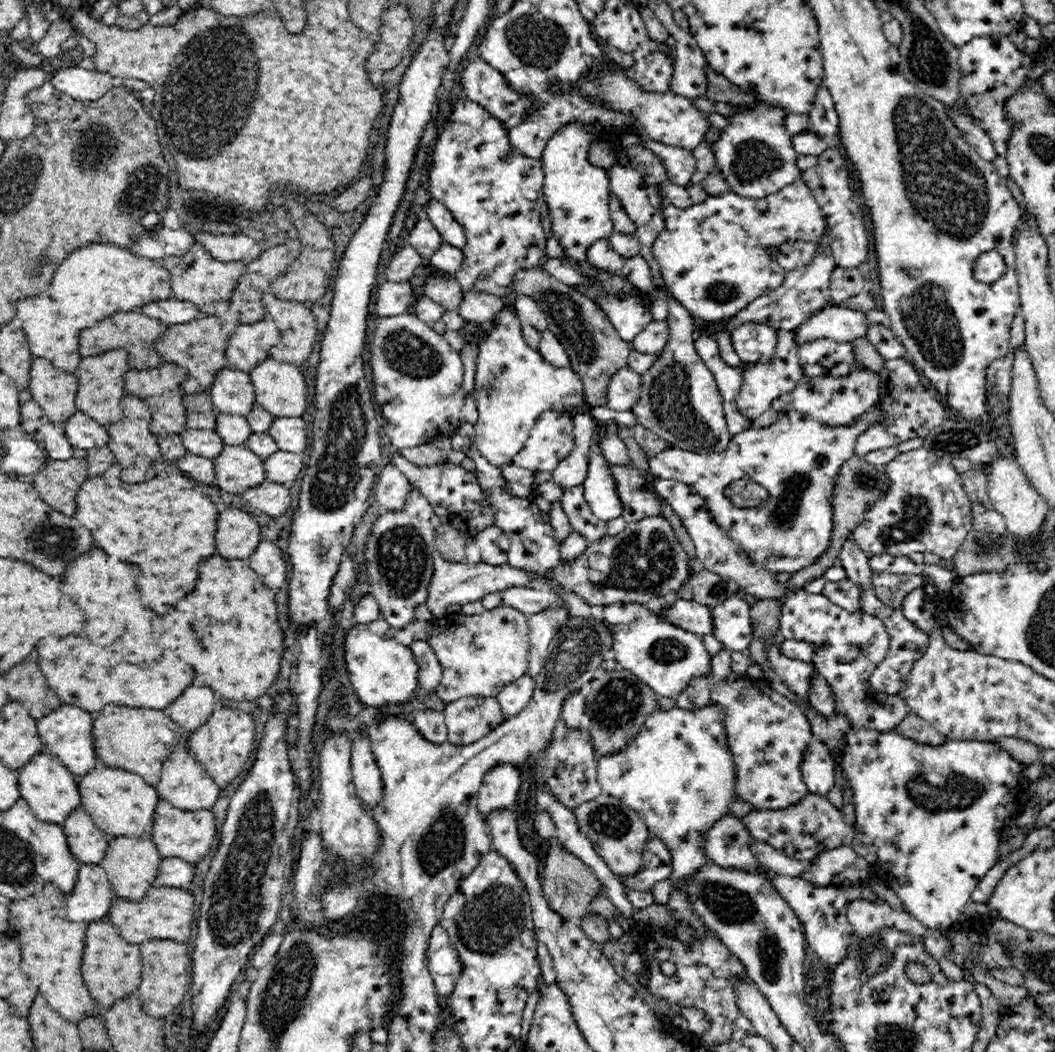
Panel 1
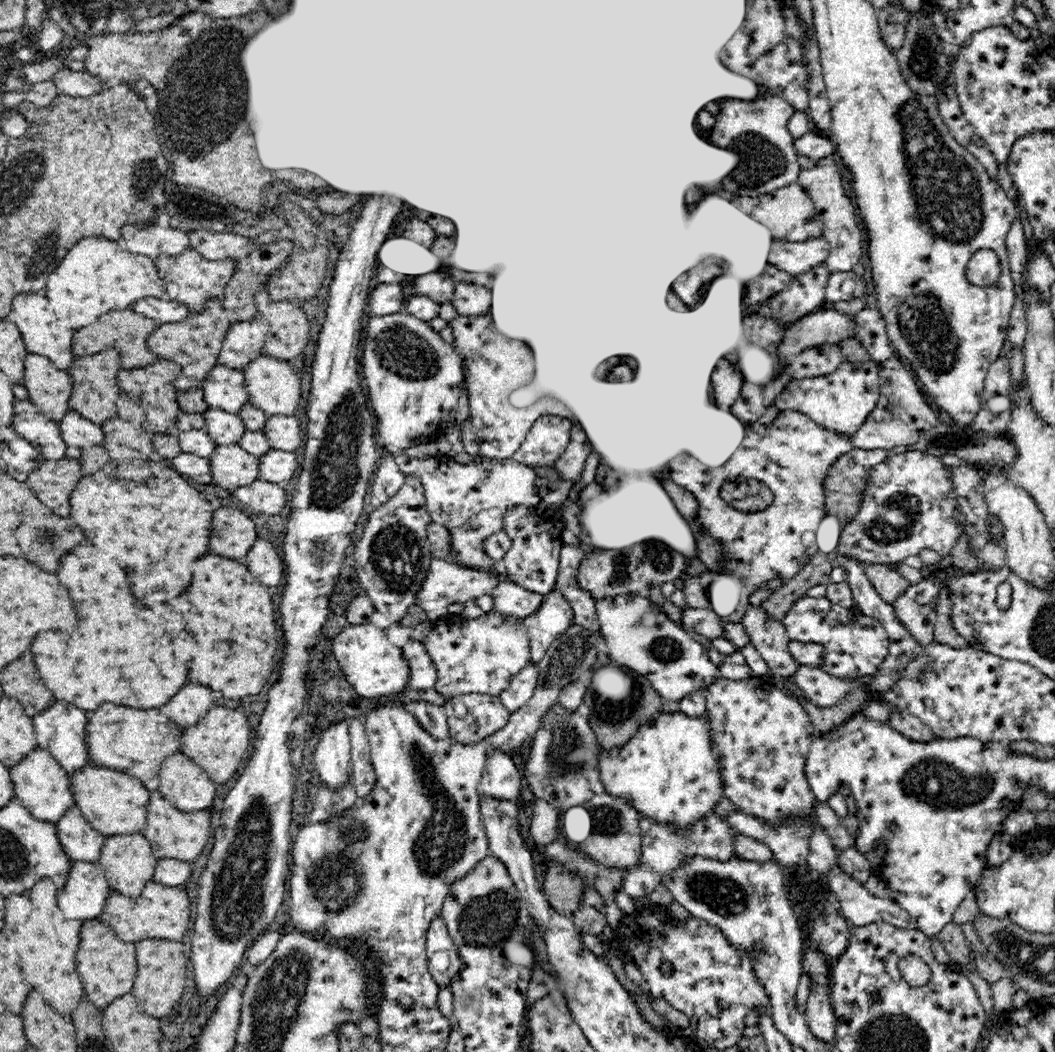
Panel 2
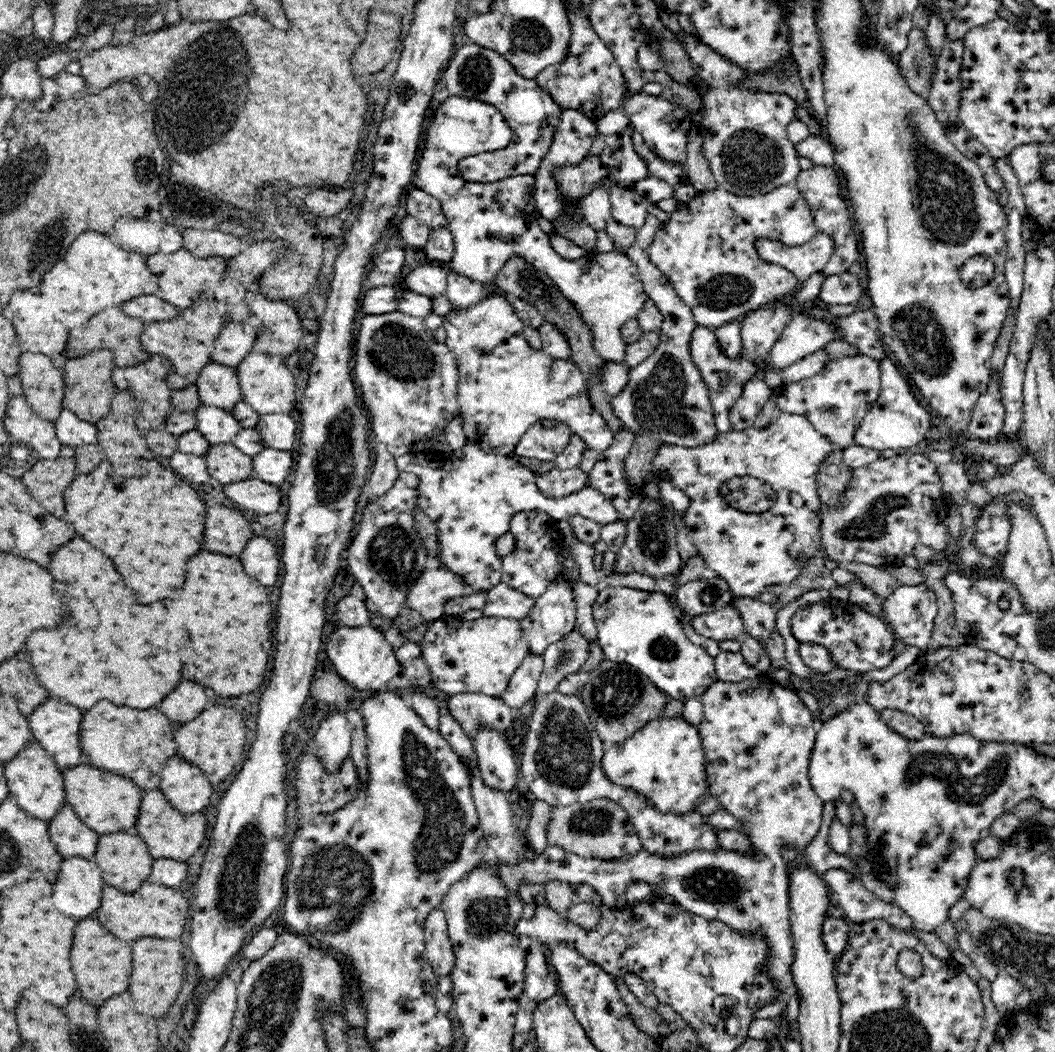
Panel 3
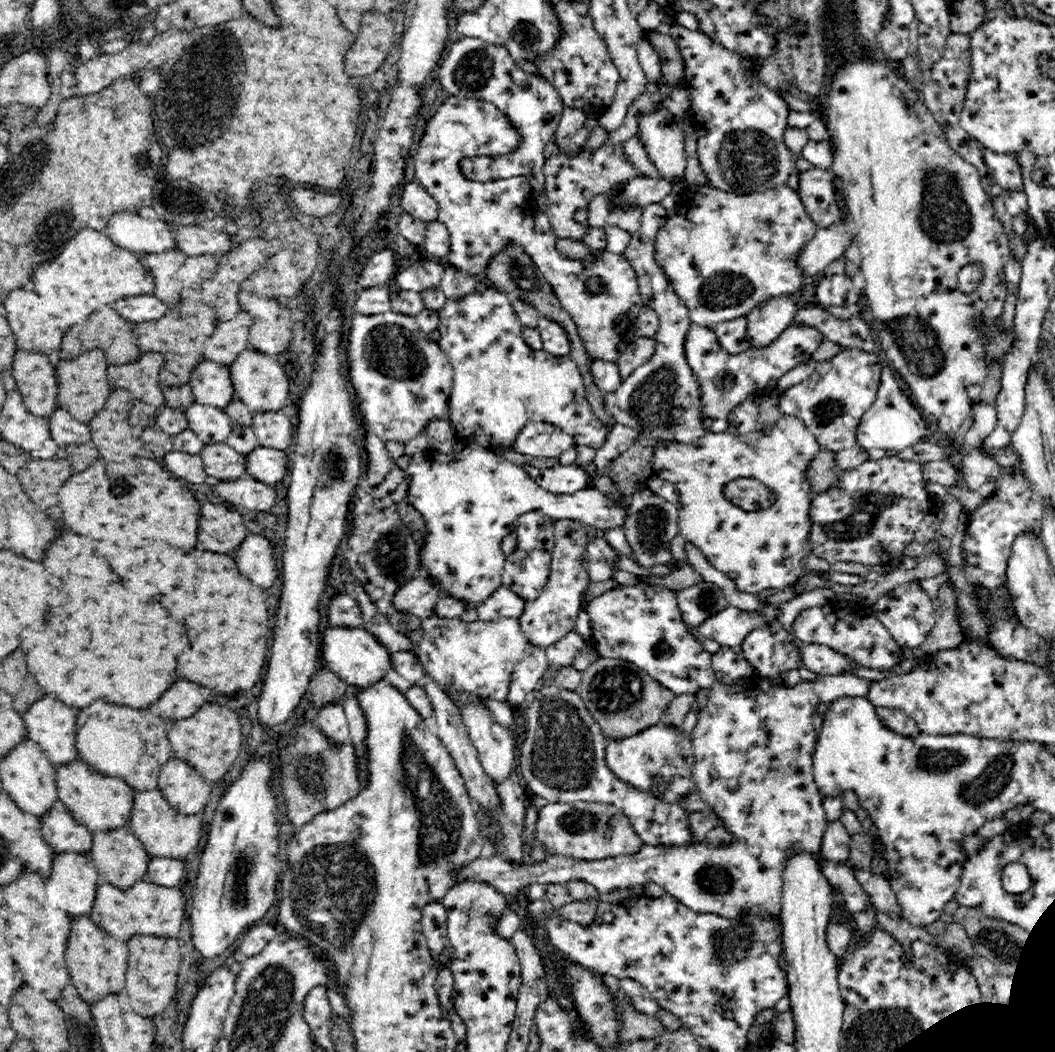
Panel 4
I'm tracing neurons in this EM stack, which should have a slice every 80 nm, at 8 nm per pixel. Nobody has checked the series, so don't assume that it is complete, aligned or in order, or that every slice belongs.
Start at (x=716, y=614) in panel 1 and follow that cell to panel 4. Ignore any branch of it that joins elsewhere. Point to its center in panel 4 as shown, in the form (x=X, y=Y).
(x=763, y=550)

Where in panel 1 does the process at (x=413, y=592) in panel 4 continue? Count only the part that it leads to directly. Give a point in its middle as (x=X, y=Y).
(x=454, y=583)

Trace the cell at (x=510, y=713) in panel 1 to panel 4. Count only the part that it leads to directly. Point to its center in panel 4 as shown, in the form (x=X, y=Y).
(x=531, y=668)

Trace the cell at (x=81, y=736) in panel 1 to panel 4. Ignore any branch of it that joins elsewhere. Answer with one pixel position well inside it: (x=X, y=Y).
(x=48, y=722)

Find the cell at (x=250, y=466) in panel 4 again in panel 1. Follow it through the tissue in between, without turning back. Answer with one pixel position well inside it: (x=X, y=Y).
(x=282, y=467)

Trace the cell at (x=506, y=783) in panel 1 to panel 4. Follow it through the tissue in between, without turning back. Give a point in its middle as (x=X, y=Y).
(x=495, y=746)

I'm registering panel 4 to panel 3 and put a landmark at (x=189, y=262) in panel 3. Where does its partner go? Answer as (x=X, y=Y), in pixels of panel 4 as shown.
(x=189, y=262)

